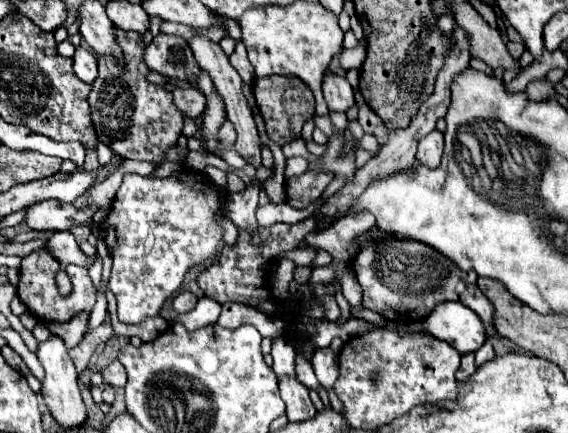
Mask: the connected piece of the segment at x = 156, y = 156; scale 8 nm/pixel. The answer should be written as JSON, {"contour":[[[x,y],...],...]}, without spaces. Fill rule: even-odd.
{"contour":[[[115,30],[115,34],[127,64],[125,68],[117,68],[119,64],[115,60],[109,56],[99,56],[99,76],[89,94],[97,138],[121,158],[143,160],[159,166],[165,154],[177,144],[183,128],[183,114],[175,108],[171,92],[145,80],[149,68],[143,62],[141,34],[121,30]]]}

